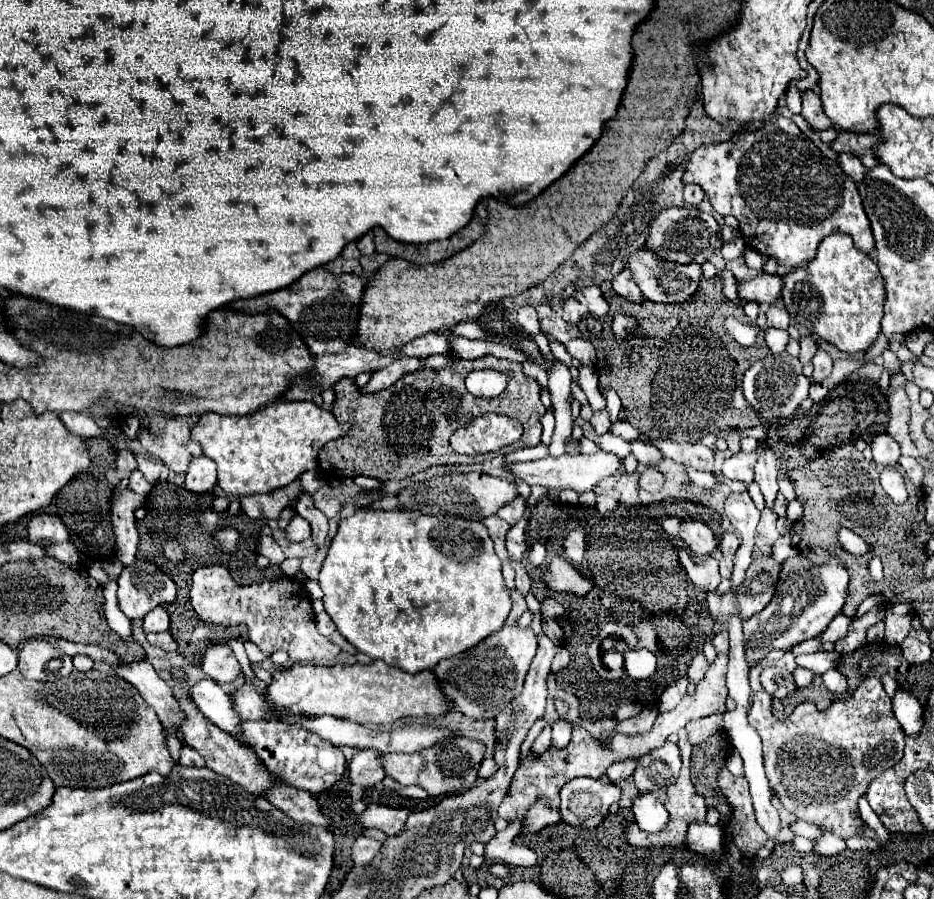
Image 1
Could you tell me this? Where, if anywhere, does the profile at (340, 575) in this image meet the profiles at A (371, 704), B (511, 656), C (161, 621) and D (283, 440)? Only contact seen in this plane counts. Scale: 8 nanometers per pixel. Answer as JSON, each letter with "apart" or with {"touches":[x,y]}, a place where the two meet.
{"A":{"touches":[401,668]},"B":{"touches":[469,648]},"C":"apart","D":"apart"}

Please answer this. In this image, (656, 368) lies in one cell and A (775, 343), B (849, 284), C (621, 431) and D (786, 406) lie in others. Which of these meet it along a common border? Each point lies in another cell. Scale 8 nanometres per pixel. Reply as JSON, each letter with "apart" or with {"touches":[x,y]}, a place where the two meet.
{"A":{"touches":[766,343]},"B":"apart","C":{"touches":[633,426]},"D":{"touches":[742,389]}}

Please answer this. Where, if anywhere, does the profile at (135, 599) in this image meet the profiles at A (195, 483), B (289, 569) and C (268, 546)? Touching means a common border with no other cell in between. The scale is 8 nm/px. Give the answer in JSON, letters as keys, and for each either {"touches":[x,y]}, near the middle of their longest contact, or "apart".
{"A":"apart","B":"apart","C":"apart"}

